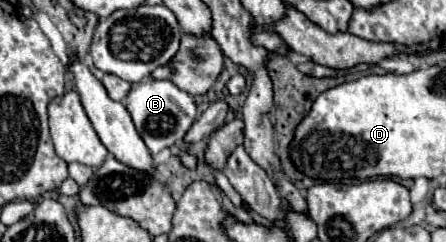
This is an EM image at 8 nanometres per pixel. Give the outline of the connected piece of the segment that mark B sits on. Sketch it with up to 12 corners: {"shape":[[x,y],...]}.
{"shape":[[169,79],[131,87],[125,107],[151,153],[181,143],[197,107]]}

